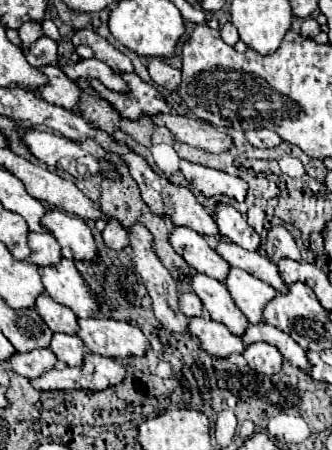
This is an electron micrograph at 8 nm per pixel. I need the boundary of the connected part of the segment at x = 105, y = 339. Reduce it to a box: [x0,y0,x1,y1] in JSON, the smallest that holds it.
[77,318,149,360]

